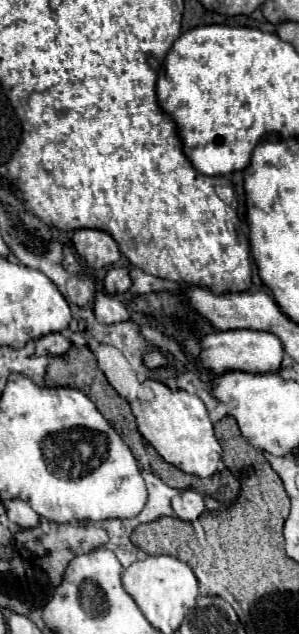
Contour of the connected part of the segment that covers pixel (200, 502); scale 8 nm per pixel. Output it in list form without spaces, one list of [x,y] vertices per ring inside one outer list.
[[[183,490],[179,492],[173,500],[171,500],[171,506],[175,510],[175,514],[181,518],[181,520],[197,520],[203,512],[205,512],[205,500],[199,492],[195,490]]]

